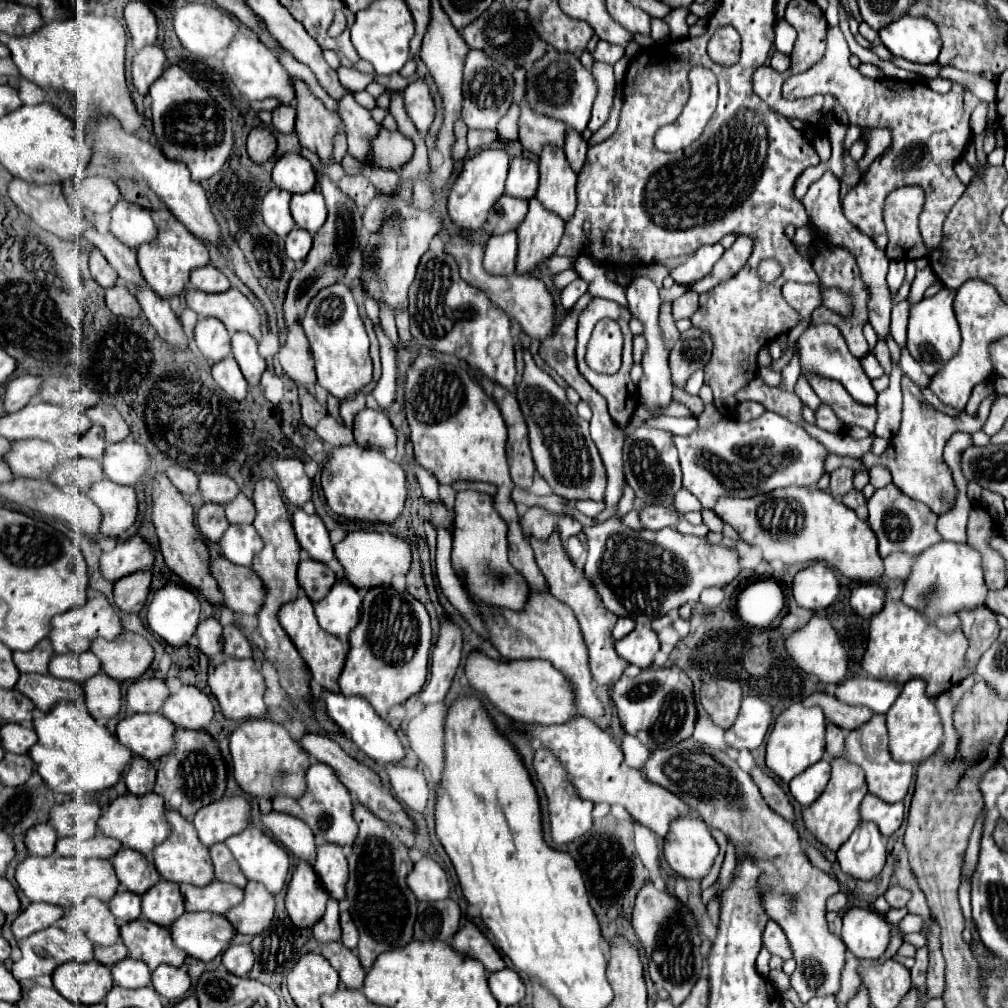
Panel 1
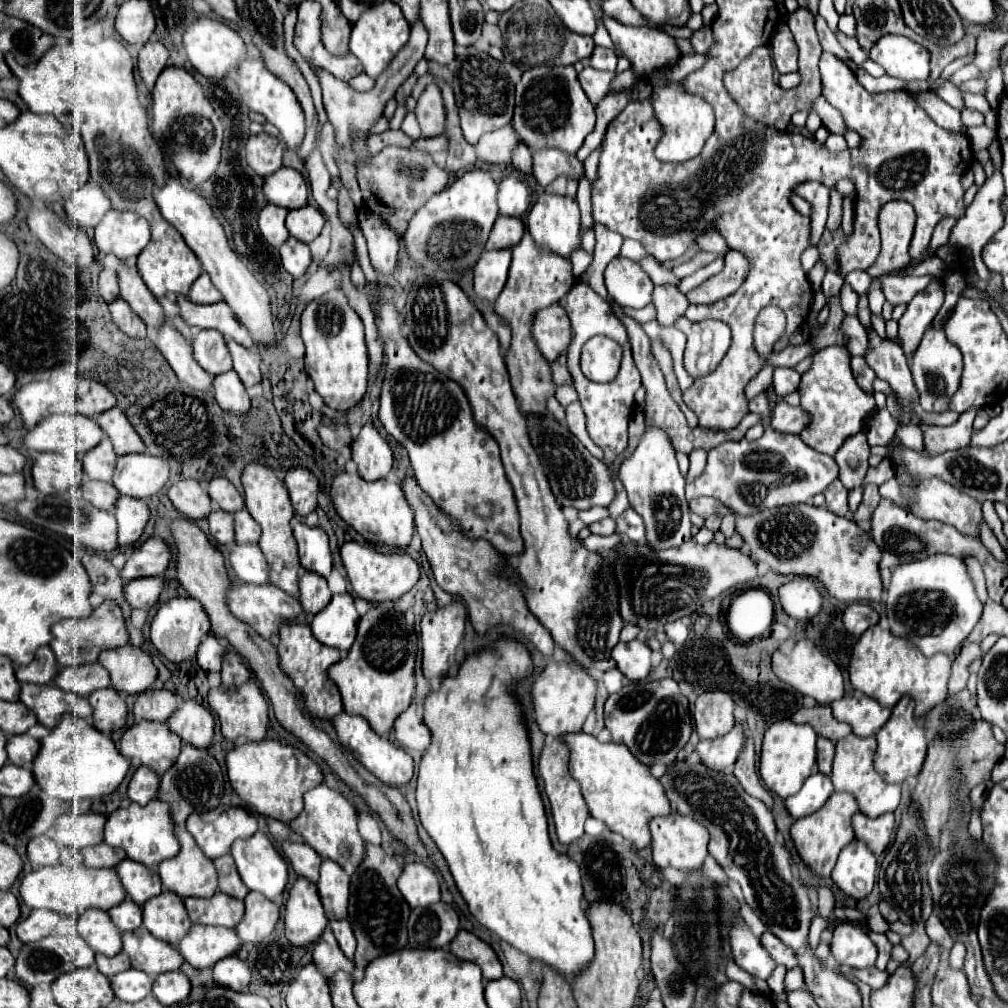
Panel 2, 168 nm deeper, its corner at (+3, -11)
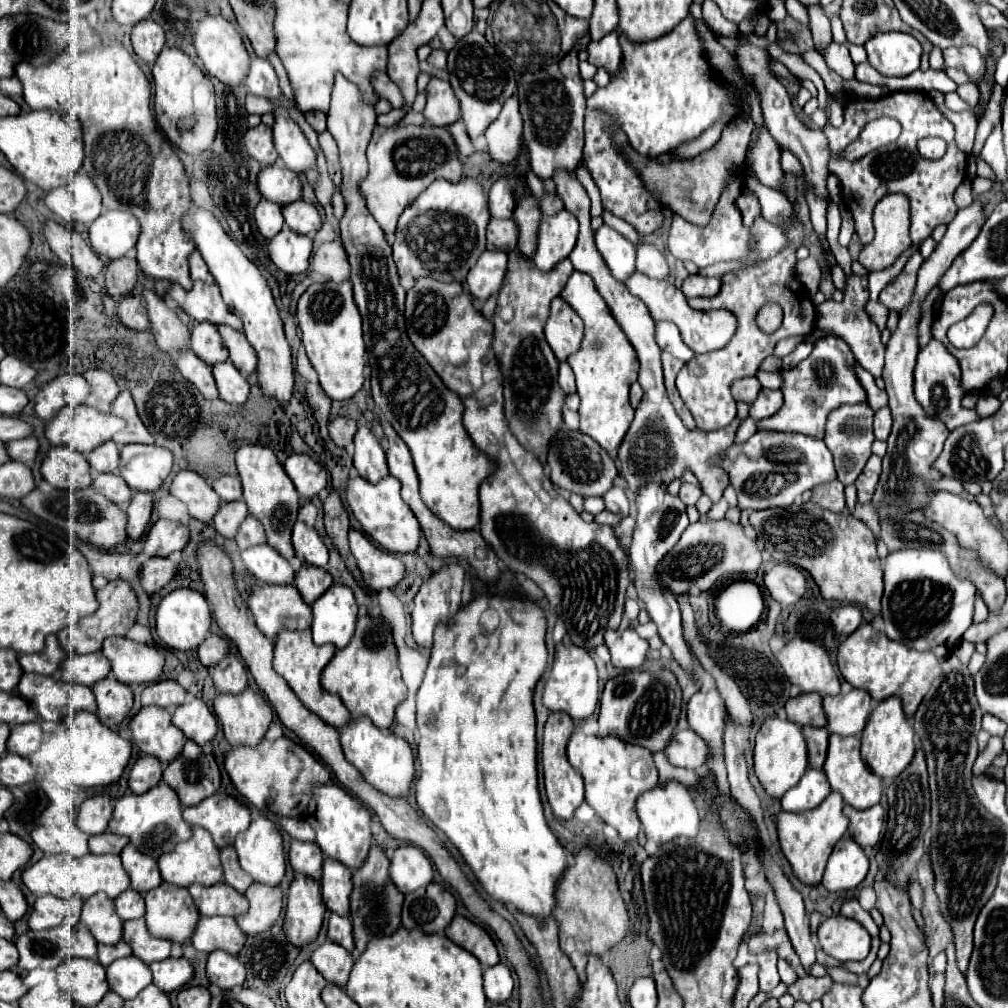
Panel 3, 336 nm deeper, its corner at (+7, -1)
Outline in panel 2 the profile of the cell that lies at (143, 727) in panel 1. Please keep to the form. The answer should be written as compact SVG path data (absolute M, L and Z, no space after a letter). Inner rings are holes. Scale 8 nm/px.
M139 721L139 723L131 725L119 741L121 753L125 753L131 761L137 759L141 765L157 771L159 777L177 761L179 749L181 749L181 737L175 735L173 731L169 731L169 727L165 723L157 723L157 721Z

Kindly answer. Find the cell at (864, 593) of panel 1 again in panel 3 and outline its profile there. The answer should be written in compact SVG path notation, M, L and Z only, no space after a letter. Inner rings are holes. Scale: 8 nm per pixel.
M843 605L831 613L831 623L835 631L843 637L851 635L861 625L861 621L863 621L863 615L857 605Z

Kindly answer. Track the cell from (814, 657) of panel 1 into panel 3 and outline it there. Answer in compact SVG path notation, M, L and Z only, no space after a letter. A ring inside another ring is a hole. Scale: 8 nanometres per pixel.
M793 637L779 653L775 653L775 659L783 667L787 679L793 685L799 685L803 693L839 693L839 677L823 647L801 637Z

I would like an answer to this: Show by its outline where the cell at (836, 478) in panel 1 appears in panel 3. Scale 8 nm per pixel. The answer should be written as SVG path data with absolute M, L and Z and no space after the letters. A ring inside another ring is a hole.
M833 479L825 485L817 485L813 489L813 503L817 503L823 509L829 509L833 513L843 513L845 511L845 495L843 495L843 485Z

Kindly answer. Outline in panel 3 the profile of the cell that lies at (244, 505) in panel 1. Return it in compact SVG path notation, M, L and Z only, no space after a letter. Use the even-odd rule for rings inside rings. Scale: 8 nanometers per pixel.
M247 515L247 519L241 523L241 527L239 527L239 531L237 531L235 541L237 541L239 549L247 549L247 547L265 543L263 525L261 525L253 515Z

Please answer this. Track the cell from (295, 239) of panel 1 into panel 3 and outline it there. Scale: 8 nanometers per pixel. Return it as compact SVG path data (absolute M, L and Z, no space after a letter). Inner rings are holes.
M283 227L281 233L269 241L269 257L287 275L297 275L307 271L311 247L311 237L293 233L289 227Z

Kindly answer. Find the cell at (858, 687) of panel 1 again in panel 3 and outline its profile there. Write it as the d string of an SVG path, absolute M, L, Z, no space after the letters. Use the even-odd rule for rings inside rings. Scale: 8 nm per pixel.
M863 689L849 693L825 695L823 709L827 713L827 729L837 735L859 735L873 711L873 699Z

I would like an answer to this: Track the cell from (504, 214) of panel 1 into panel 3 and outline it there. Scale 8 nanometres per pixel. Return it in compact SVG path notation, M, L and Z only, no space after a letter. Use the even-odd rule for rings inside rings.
M493 217L487 225L487 249L513 251L519 241L519 227L513 219Z

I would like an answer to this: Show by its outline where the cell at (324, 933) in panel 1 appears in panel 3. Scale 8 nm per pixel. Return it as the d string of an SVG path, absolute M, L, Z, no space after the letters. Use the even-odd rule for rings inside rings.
M325 941L321 947L313 951L311 963L327 981L337 983L341 987L345 987L347 977L353 969L351 953L333 941Z

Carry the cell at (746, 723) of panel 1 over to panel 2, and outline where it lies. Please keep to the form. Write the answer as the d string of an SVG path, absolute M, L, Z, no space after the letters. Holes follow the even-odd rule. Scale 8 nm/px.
M737 723L733 727L731 733L727 733L725 737L717 737L711 741L699 741L695 747L695 753L699 755L699 761L713 771L725 771L731 765L735 765L737 755L743 747L743 725Z

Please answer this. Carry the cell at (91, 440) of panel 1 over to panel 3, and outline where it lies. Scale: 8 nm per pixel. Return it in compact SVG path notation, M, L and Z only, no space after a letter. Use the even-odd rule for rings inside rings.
M113 441L99 445L87 455L87 461L95 473L115 473L119 469L119 449Z

